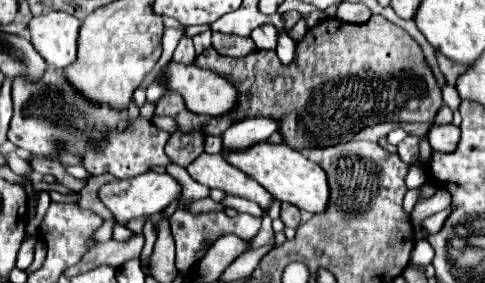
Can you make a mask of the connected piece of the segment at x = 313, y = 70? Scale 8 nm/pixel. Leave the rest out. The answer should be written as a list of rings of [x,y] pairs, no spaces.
[[[372,16],[366,24],[326,18],[298,42],[292,66],[280,64],[276,52],[268,50],[256,50],[244,58],[228,58],[214,48],[204,50],[196,58],[196,66],[226,76],[240,88],[232,114],[216,120],[196,116],[178,104],[178,98],[164,96],[156,102],[154,116],[172,116],[182,132],[200,128],[200,132],[214,136],[220,136],[232,120],[255,116],[278,118],[284,142],[300,152],[304,148],[350,142],[364,126],[384,120],[430,124],[442,106],[440,86],[420,46],[406,30],[388,22],[384,16]]]

